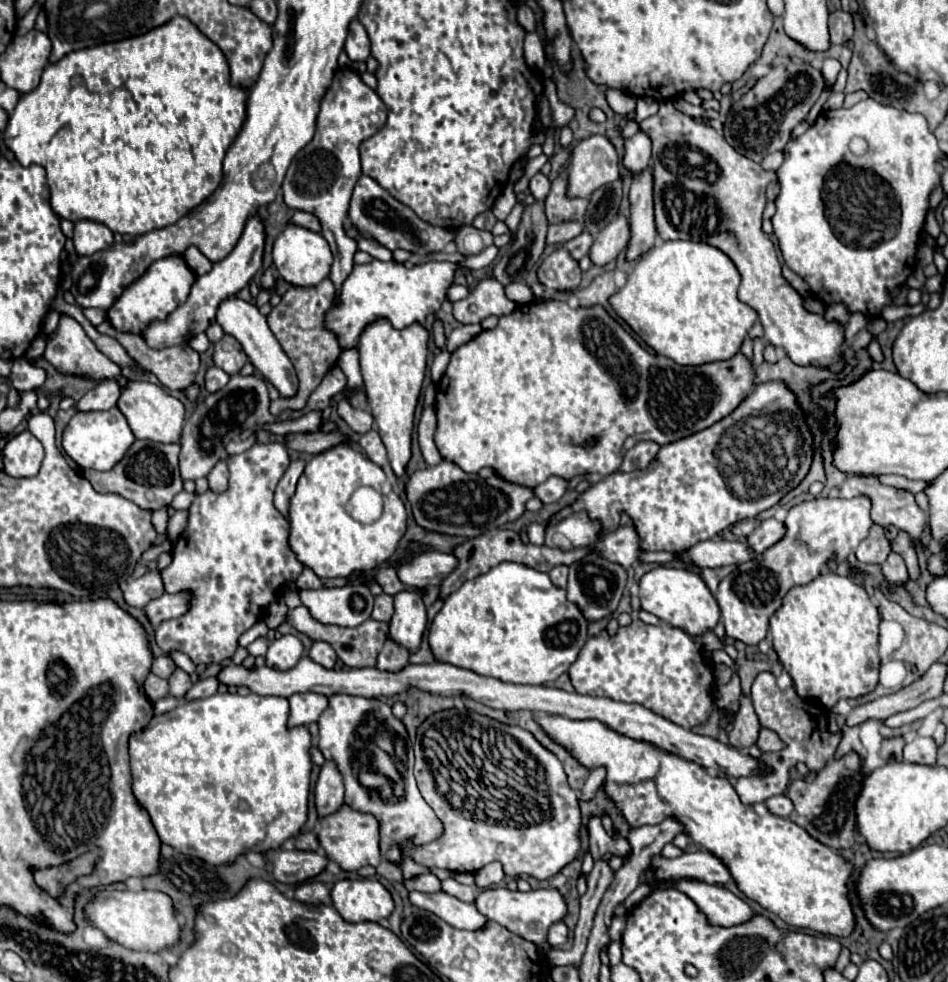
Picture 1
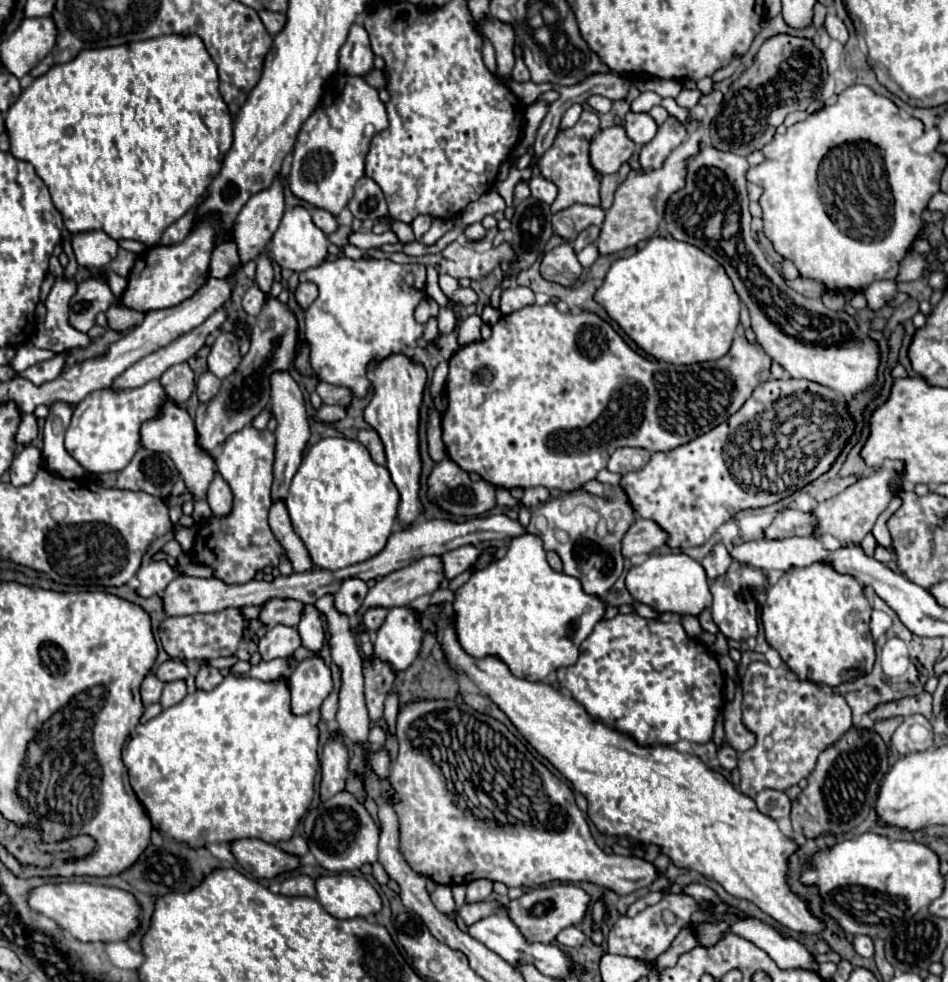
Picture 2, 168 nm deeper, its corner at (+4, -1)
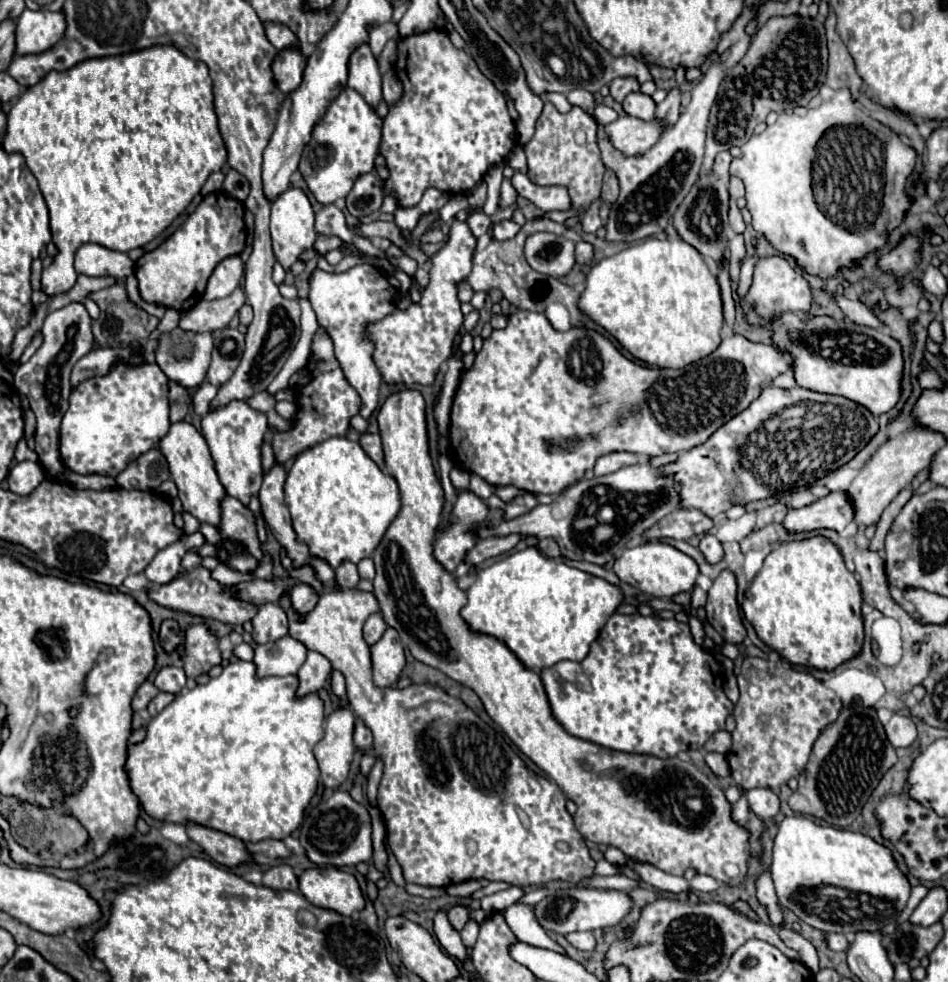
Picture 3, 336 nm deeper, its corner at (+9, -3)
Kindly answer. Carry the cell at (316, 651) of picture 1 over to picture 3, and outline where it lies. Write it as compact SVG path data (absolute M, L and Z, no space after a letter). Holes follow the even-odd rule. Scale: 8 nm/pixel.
M297 583L293 587L293 593L291 593L291 605L293 605L293 611L299 615L299 619L303 621L307 617L307 613L311 613L317 605L317 593L309 587L309 585L303 585L303 583Z

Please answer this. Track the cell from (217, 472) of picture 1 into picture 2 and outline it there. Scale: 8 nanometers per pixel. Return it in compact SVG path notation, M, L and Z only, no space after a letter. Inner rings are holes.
M218 473L208 487L208 505L216 517L226 517L226 513L230 513L230 509L232 509L230 487Z

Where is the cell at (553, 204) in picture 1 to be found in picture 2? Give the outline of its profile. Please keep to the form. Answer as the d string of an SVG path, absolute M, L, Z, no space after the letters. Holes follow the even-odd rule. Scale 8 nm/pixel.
M584 109L578 123L570 129L558 131L552 147L542 153L538 165L544 179L552 181L560 191L558 199L552 203L552 213L568 209L574 203L582 205L600 205L600 173L590 165L590 141L600 131L600 121L596 111Z

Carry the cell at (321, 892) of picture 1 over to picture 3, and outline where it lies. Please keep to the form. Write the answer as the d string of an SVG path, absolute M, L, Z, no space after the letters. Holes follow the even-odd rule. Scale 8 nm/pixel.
M277 865L263 873L263 885L273 891L299 891L297 875L289 865Z

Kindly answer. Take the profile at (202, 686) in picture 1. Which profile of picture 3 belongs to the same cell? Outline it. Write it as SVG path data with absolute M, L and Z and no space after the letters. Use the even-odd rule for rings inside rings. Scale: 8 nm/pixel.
M191 625L185 631L187 655L183 659L183 669L187 677L197 679L203 673L209 673L211 667L221 663L221 655L217 649L217 639L205 625Z

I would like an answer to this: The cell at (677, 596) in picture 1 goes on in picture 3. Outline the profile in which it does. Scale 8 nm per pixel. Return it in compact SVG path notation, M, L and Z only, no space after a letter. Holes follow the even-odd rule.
M661 541L625 549L625 553L615 559L613 571L621 579L621 583L631 585L631 587L639 589L641 593L647 593L651 597L669 597L669 599L679 593L693 591L695 579L699 575L699 567L691 557L687 557L685 553L681 553L675 547L661 543Z

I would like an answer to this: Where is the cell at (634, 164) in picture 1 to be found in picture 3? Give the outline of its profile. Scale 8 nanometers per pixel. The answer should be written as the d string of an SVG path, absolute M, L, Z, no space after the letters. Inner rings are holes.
M629 93L623 101L623 109L627 115L637 117L641 121L651 121L655 117L655 103L651 97L637 93Z

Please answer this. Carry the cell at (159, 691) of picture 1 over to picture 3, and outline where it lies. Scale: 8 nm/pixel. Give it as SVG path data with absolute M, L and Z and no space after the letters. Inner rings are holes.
M145 681L145 683L137 689L137 693L135 693L135 697L133 697L133 709L135 709L135 711L145 709L145 707L149 705L149 701L151 701L157 693L159 693L159 689L157 689L151 681Z

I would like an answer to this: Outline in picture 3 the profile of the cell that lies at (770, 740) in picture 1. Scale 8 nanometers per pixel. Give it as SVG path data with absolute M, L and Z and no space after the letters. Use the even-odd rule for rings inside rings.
M717 731L709 743L705 743L705 751L717 751L717 753L727 753L731 747L731 733L729 731Z

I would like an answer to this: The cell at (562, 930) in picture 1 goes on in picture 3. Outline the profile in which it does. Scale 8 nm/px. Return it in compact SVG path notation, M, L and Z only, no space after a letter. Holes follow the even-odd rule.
M585 931L585 933L569 933L569 935L565 935L567 937L567 941L573 945L573 947L577 947L577 949L581 949L581 951L593 951L595 949L595 937L593 937L593 933L589 933L589 931Z

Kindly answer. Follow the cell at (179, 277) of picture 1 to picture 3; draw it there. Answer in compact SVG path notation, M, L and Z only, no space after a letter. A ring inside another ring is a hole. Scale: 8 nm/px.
M221 193L203 197L189 219L177 231L173 231L169 239L165 239L157 249L145 253L135 263L135 277L139 281L139 293L143 301L177 311L195 307L203 299L207 279L215 265L221 259L239 255L243 251L247 237L243 211L243 203L225 199Z

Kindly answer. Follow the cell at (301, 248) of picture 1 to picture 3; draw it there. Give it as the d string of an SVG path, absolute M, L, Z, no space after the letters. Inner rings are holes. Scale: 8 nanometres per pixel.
M289 187L273 205L271 205L271 239L273 239L273 253L275 259L283 265L283 269L289 269L303 251L313 249L313 243L317 239L317 233L313 229L313 209L307 199L307 195L297 189Z

